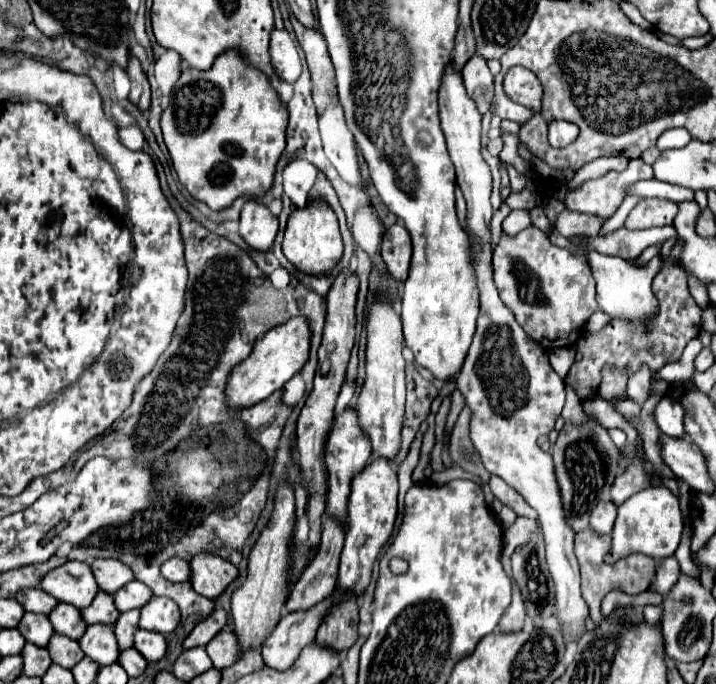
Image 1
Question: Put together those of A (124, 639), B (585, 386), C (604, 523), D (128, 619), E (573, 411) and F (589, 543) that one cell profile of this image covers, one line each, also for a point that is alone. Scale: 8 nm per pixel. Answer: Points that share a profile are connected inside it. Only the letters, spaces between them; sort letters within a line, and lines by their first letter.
A D
B
C
E
F

